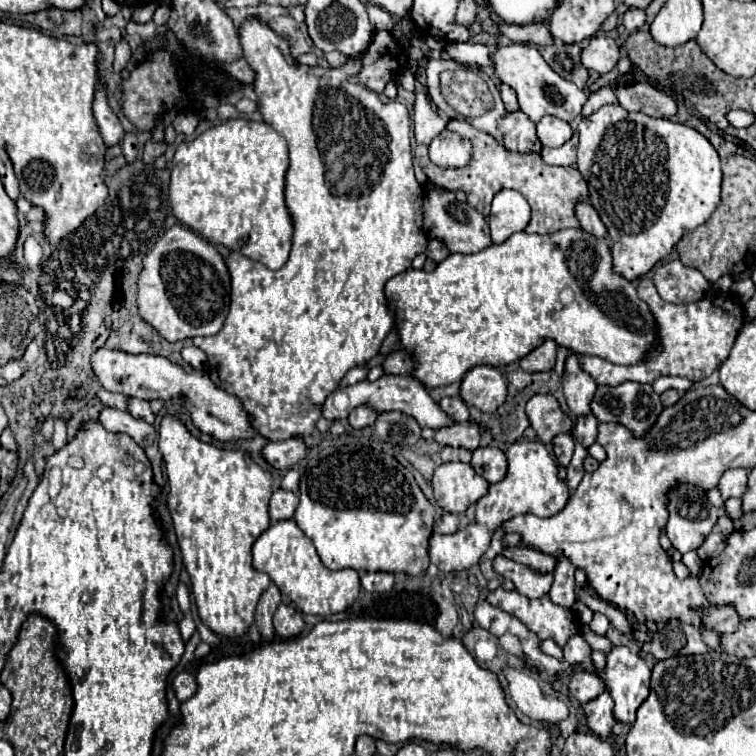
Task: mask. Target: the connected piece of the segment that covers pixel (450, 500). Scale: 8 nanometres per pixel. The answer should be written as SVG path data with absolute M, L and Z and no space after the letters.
M442 463L432 477L436 503L450 513L462 513L488 493L490 483L468 463Z

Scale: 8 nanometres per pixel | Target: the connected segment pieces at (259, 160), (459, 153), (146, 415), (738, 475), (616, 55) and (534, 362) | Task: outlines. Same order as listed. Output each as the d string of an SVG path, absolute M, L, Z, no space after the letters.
M230 119L230 121L222 123L222 125L210 127L210 129L202 131L202 133L198 133L194 141L182 141L178 145L178 149L176 149L174 167L172 167L172 173L170 173L170 205L172 205L174 217L180 223L184 223L186 227L190 227L194 233L202 235L204 239L208 239L214 245L224 245L230 251L240 251L242 255L246 255L246 257L250 257L254 261L260 261L260 263L264 263L270 269L280 269L288 261L290 245L292 245L292 231L294 231L290 213L288 213L286 203L284 203L284 177L286 177L286 169L288 169L286 139L280 133L276 133L270 125L266 125L264 121L258 123L258 121L250 121L250 119Z
M442 131L430 145L428 145L430 161L438 167L464 167L470 161L472 145L468 139L460 137L452 131Z
M130 397L130 403L128 403L128 411L130 415L134 415L136 419L144 419L146 423L154 423L154 413L150 409L150 403L144 401L144 399L136 399L136 397Z
M726 469L718 489L722 493L722 499L730 497L742 497L748 489L748 471L746 469Z
M594 35L590 43L582 49L582 65L588 71L596 71L598 75L608 73L620 59L620 47L608 35Z
M546 339L542 345L538 345L534 351L530 351L526 357L520 359L520 367L524 371L550 371L556 363L556 343L552 339Z

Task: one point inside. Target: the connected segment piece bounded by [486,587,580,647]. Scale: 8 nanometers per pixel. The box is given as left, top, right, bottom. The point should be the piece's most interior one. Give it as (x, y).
(549, 621)

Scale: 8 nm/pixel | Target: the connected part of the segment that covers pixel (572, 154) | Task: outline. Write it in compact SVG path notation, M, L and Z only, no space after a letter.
M578 133L572 135L570 141L566 141L562 147L556 149L542 149L542 159L548 165L560 165L560 167L570 167L576 163L576 147L578 147Z

